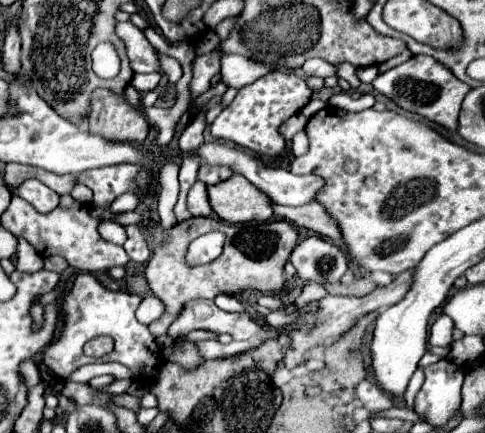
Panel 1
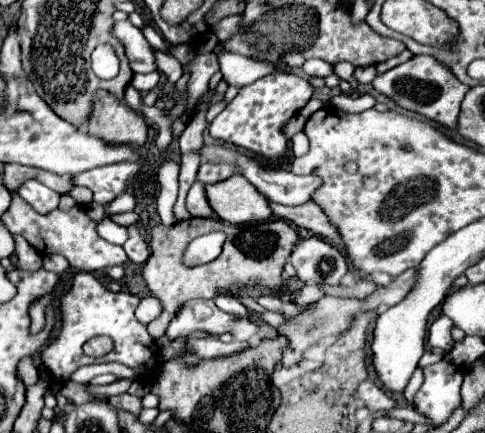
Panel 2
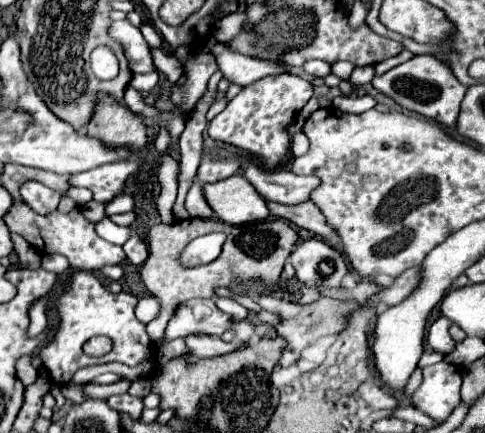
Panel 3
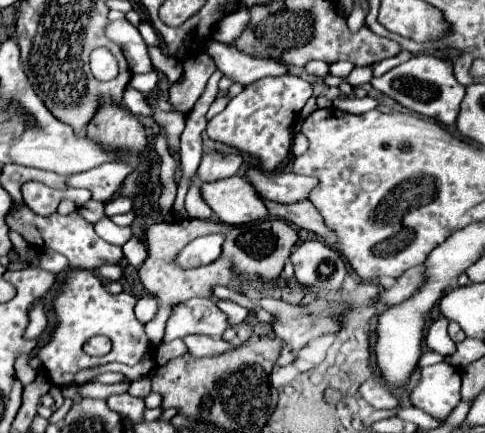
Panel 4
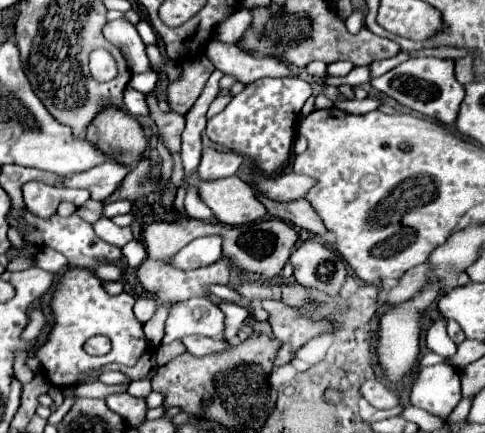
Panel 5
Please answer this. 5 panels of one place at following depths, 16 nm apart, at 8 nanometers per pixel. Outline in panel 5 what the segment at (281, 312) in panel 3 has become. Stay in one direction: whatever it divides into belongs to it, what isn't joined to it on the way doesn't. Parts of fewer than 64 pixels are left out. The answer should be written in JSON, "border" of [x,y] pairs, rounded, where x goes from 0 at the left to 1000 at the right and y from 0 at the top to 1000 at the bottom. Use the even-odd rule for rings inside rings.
{"border":[[[544,693],[540,711],[553,721],[553,748],[561,753],[565,785],[581,794],[569,822],[569,845],[594,841],[602,831],[602,818],[623,794],[664,767],[685,762],[685,748],[672,734],[619,730],[610,711],[590,707],[581,693]]]}

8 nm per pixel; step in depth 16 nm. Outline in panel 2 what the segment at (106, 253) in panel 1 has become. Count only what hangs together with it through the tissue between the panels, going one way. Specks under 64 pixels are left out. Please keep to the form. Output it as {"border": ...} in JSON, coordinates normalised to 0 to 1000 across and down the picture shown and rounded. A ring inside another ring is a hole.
{"border":[[[29,457],[4,508],[8,508],[12,527],[21,527],[21,536],[45,540],[82,587],[128,587],[140,596],[144,614],[157,624],[202,628],[214,614],[247,614],[264,600],[252,568],[227,564],[198,540],[198,513],[181,508],[173,494],[173,480],[161,471],[144,490],[111,485],[111,490],[87,499],[87,494],[70,490],[45,457]]]}

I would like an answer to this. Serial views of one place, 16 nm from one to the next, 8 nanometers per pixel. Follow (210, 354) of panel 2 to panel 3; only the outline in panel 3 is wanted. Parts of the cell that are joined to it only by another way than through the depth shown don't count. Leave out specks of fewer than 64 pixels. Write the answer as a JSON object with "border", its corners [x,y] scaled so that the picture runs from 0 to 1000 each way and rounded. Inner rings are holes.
{"border":[[[384,776],[379,781],[388,808],[404,827],[429,827],[429,822],[454,822],[462,813],[478,813],[499,799],[499,790],[458,790],[454,781],[437,776]]]}

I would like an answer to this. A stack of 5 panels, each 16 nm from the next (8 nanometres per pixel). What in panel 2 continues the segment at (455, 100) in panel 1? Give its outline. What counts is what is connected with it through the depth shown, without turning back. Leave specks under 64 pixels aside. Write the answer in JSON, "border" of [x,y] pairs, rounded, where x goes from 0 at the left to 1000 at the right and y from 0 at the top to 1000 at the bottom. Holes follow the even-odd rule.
{"border":[[[854,129],[841,143],[800,162],[788,176],[775,176],[767,185],[767,199],[784,212],[808,226],[821,245],[849,254],[858,263],[870,263],[920,296],[940,296],[948,236],[957,217],[965,212],[965,199],[944,189],[944,180],[932,171],[932,162],[903,143],[895,129]]]}

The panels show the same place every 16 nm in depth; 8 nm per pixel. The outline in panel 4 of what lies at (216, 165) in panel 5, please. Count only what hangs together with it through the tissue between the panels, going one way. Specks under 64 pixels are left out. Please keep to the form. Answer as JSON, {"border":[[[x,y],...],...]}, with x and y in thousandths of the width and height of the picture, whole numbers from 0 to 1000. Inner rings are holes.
{"border":[[[421,346],[416,374],[408,388],[408,411],[416,420],[470,411],[470,406],[487,402],[495,383],[499,383],[499,365],[491,356],[482,365],[474,365],[474,356],[462,360],[462,356],[445,356],[441,346]]]}

